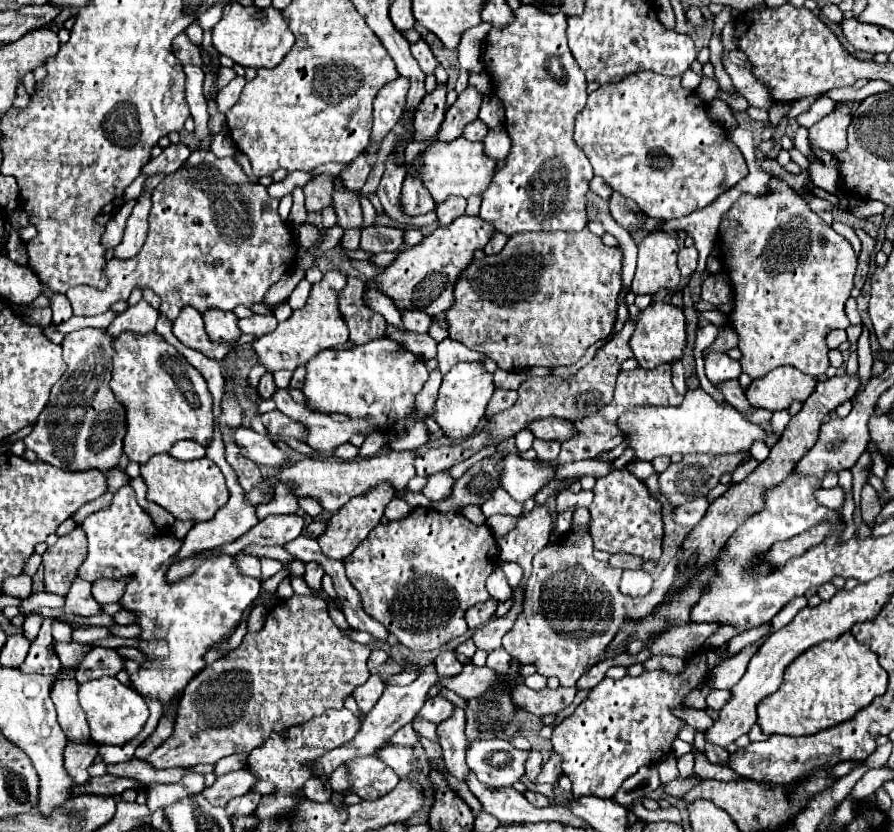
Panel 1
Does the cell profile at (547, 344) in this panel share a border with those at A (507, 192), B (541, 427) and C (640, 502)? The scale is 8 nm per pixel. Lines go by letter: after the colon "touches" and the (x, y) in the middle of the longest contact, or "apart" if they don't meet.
A: touches (547, 231)
B: apart
C: apart

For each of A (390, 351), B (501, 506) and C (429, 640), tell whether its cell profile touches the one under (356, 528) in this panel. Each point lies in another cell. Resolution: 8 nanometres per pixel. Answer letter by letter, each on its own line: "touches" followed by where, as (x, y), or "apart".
A: apart
B: apart
C: touches (360, 542)

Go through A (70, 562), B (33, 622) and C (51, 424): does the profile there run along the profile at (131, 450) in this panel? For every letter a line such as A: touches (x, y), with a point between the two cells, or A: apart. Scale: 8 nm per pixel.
A: apart
B: apart
C: touches (117, 398)

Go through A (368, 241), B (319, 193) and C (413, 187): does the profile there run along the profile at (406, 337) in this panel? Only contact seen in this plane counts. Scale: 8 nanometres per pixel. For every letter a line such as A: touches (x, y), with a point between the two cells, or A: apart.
A: apart
B: apart
C: apart

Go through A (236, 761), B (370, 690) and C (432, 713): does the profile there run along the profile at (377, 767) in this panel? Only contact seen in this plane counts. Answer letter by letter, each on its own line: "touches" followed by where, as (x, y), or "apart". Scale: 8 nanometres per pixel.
A: apart
B: apart
C: apart

